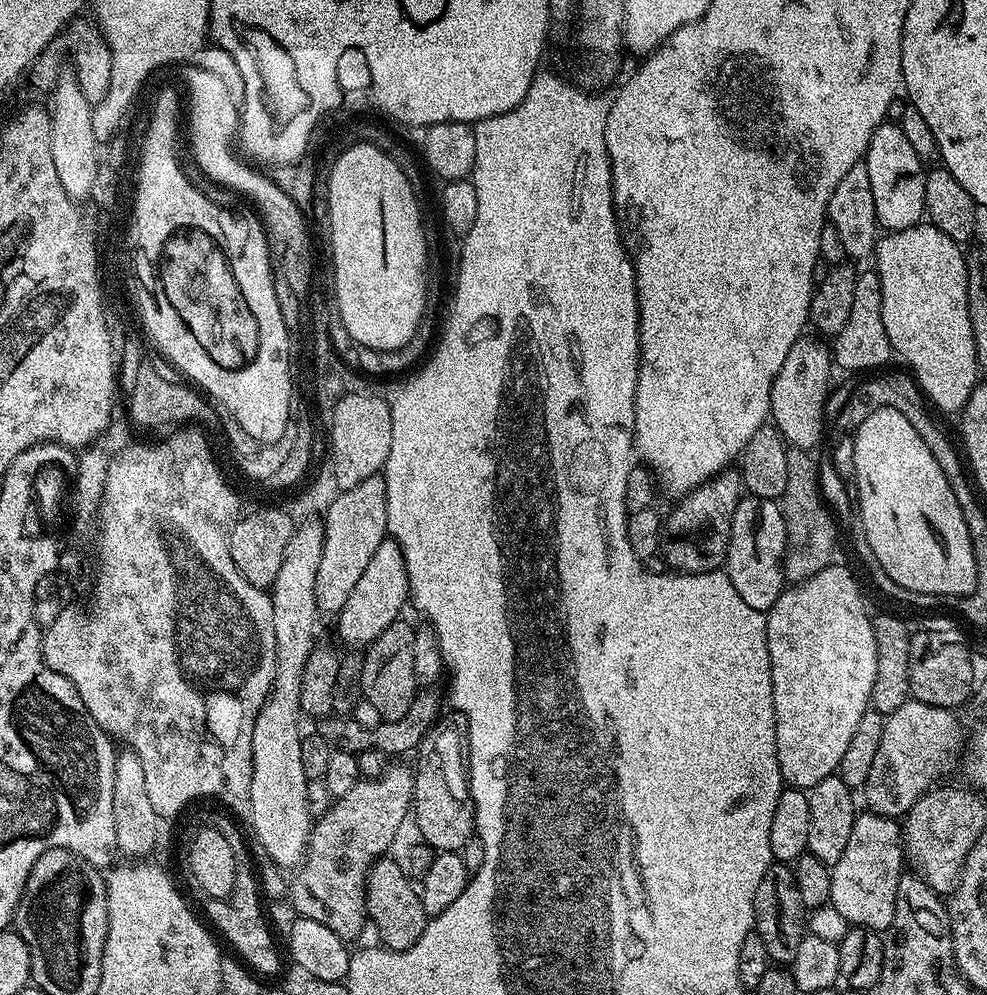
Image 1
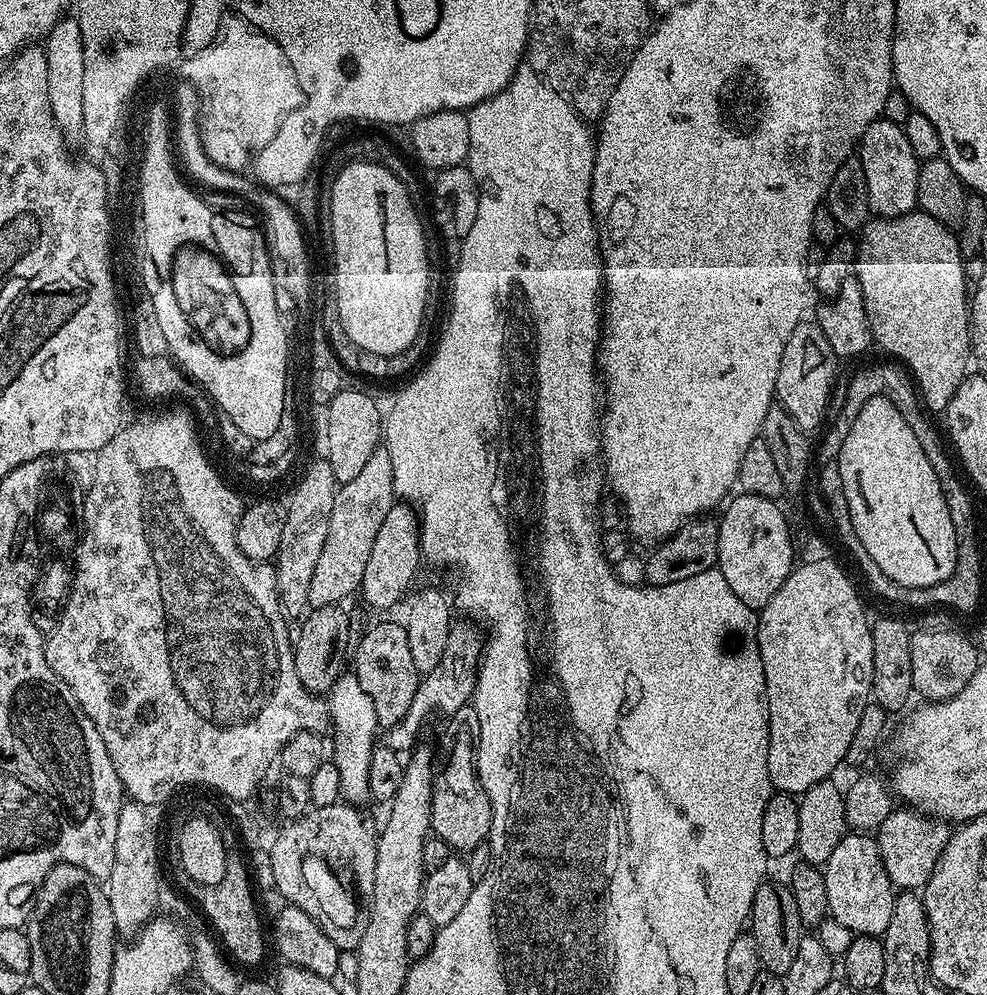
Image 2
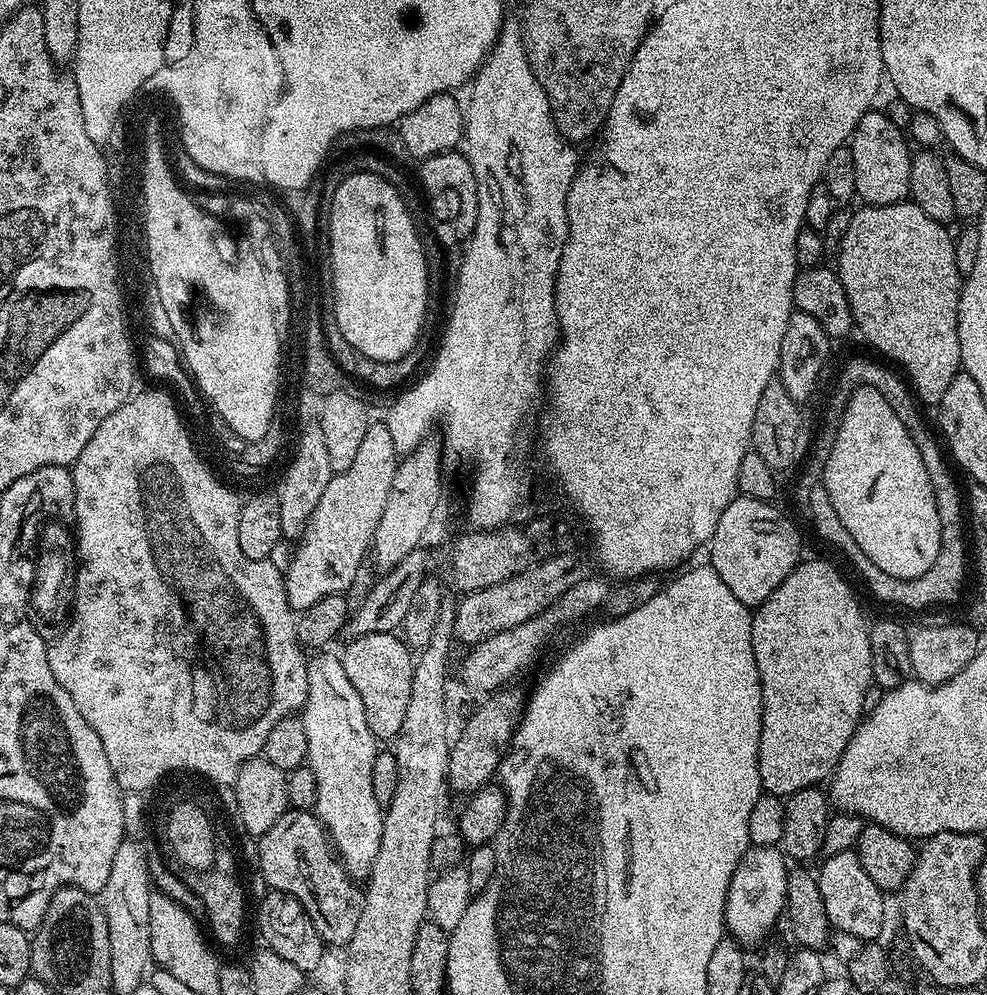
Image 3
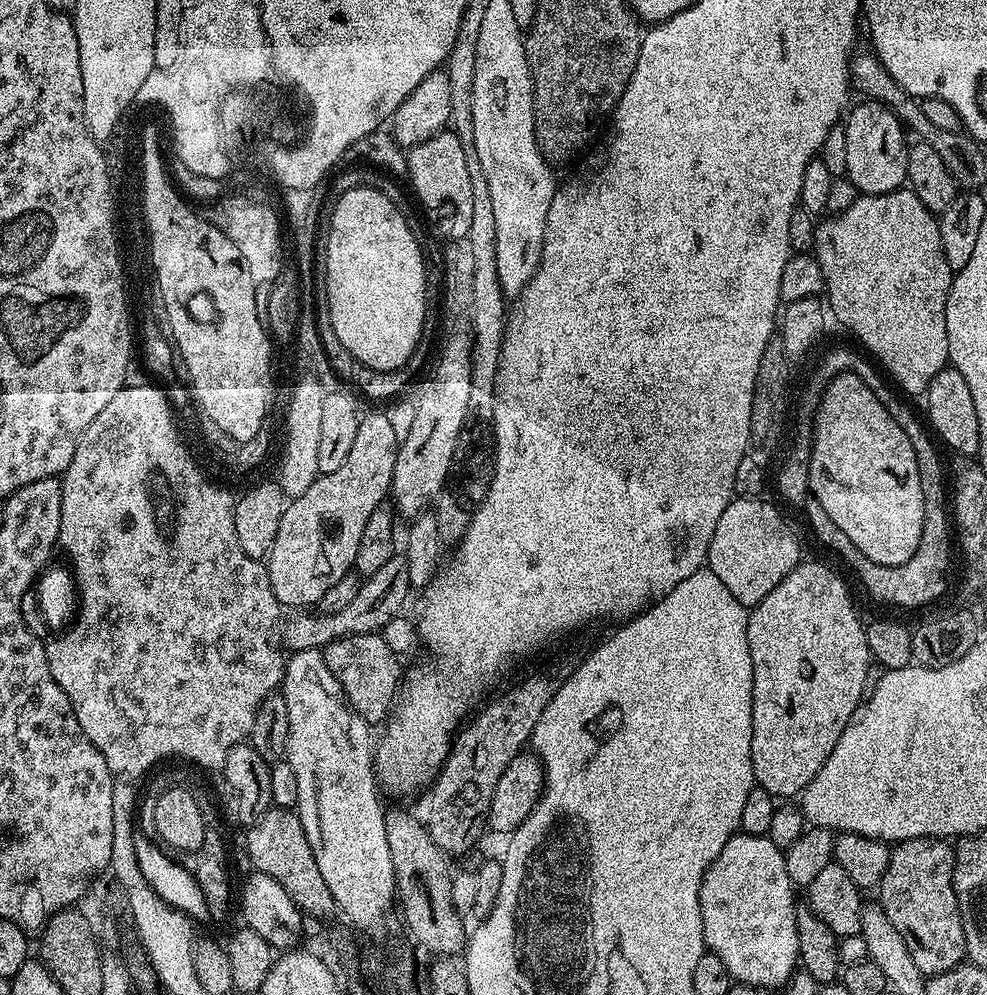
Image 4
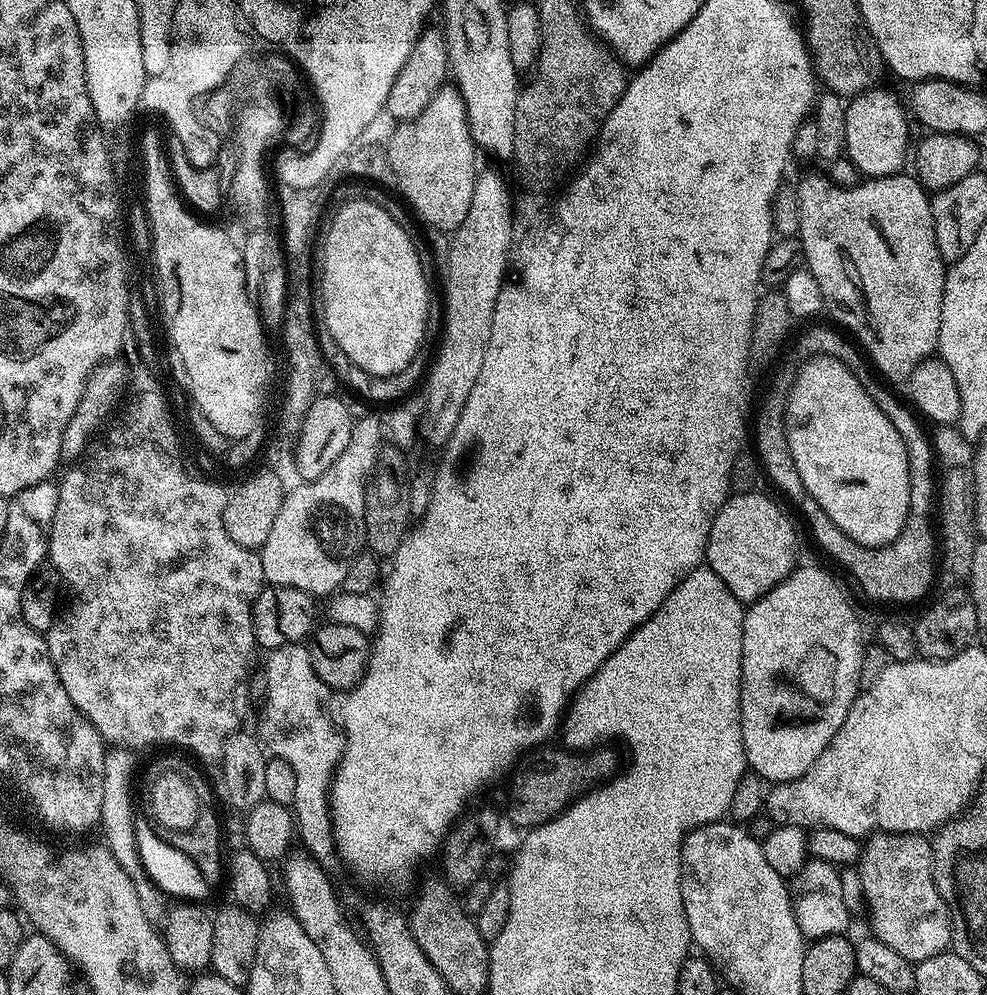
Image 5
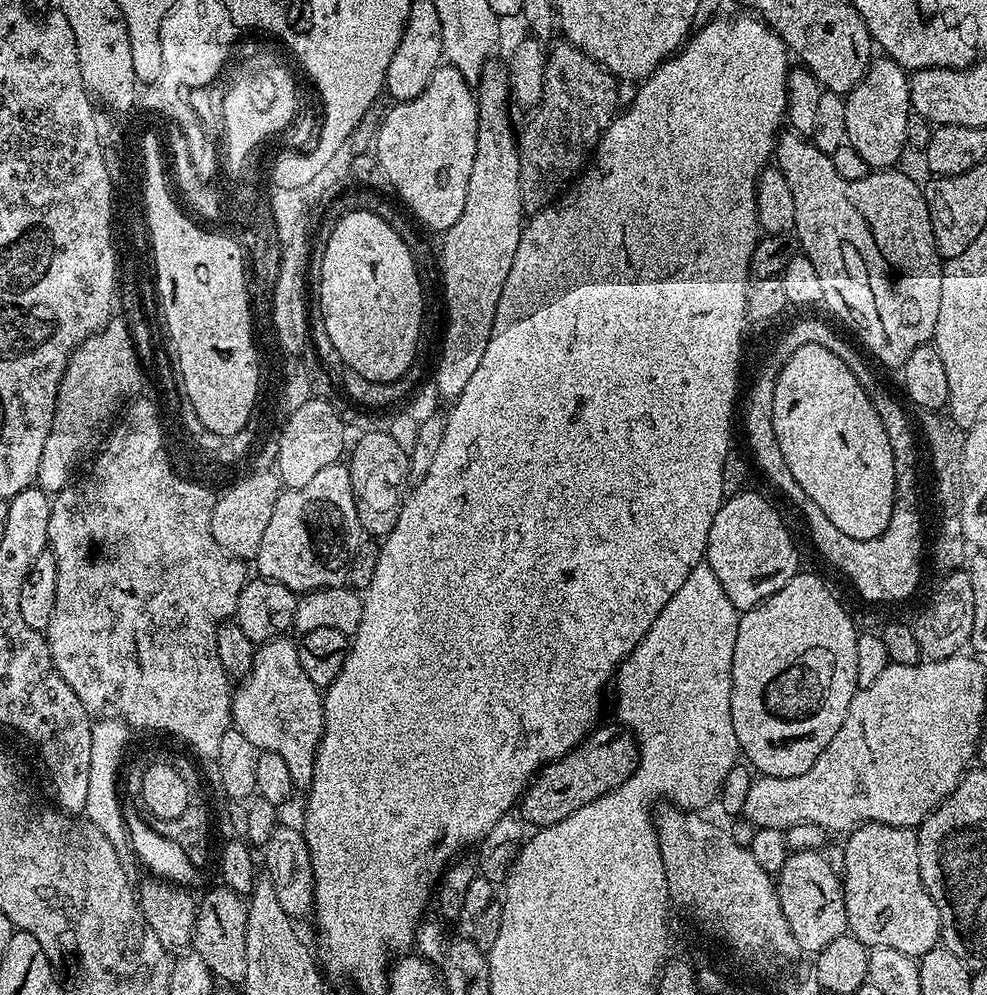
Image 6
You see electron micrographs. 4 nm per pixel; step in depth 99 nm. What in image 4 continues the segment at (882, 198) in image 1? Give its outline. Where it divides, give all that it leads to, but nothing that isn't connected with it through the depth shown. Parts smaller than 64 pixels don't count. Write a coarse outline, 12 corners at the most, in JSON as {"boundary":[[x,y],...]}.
{"boundary":[[891,109],[849,111],[846,178],[857,193],[905,187],[909,141]]}

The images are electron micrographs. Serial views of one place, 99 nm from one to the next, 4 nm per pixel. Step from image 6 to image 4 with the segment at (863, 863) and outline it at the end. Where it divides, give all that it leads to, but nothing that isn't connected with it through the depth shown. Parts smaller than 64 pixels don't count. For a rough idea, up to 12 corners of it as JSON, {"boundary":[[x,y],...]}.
{"boundary":[[899,841],[878,906],[930,977],[965,963],[953,845]]}

